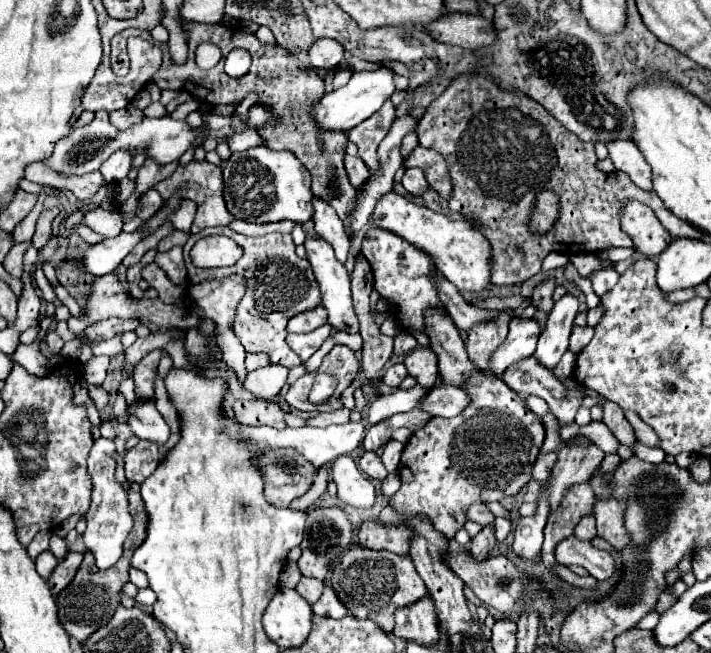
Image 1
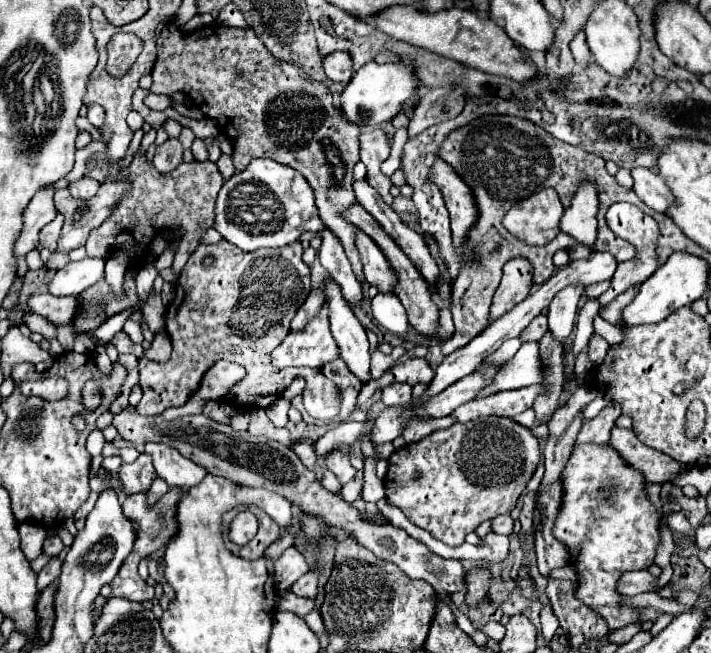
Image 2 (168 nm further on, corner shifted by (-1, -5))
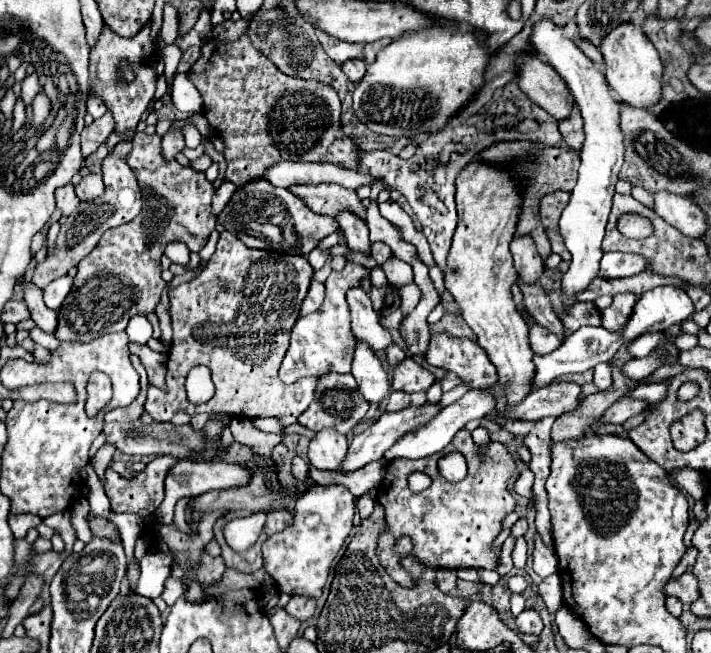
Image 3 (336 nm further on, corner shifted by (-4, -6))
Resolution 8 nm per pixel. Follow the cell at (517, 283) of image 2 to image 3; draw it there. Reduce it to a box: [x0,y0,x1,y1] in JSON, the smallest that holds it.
[510,236,544,284]

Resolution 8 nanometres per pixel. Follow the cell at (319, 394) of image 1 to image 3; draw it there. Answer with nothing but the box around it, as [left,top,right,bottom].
[146,232,316,426]

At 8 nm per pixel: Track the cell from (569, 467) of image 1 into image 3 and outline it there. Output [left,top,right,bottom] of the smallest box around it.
[600,398,648,424]

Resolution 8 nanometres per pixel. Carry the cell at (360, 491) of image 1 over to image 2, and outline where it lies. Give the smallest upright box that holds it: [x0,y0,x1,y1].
[325,449,355,483]

